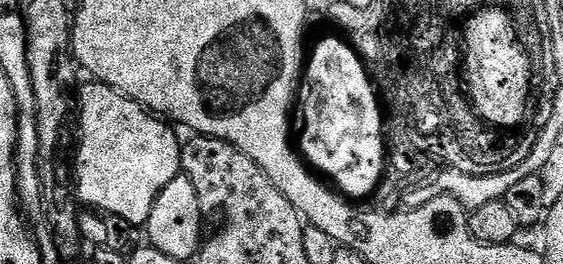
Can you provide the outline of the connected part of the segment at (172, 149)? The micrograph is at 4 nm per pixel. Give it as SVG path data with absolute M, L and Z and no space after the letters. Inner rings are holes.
M91 84L84 85L80 89L80 142L76 145L76 197L89 210L120 217L124 220L125 226L143 226L166 183L181 176L181 138L176 138L177 130L171 124L165 123L157 114L145 109L137 101L131 101L108 85Z

